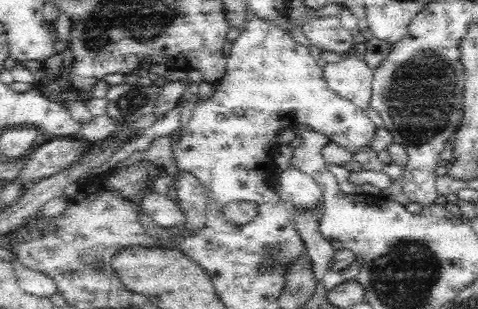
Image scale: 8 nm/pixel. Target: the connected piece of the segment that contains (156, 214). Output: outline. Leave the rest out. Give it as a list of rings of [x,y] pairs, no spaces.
[[[152,193],[141,202],[143,213],[163,228],[185,226],[186,218],[179,207],[166,195]]]

